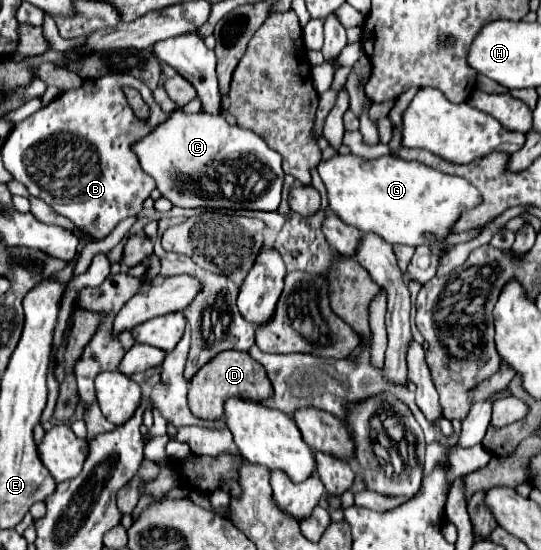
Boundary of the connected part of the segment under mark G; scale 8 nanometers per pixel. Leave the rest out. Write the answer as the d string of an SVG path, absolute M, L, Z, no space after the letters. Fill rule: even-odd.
M336 154L328 162L320 162L318 172L328 190L330 210L342 222L360 232L382 236L382 240L392 246L430 246L432 240L426 238L426 234L430 234L434 242L444 242L448 234L452 234L462 212L476 208L482 202L480 192L468 180L394 156L364 160L354 154Z

